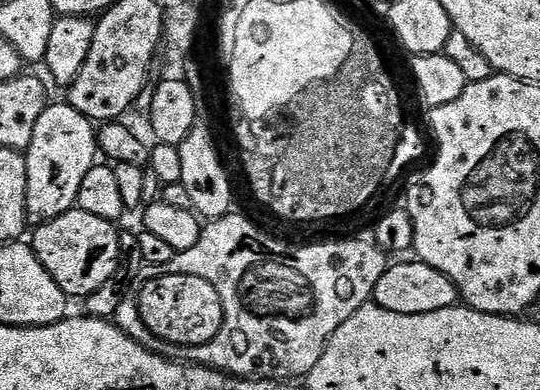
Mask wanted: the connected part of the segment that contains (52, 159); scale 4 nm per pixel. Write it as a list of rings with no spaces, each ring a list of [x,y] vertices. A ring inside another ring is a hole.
[[[68,103],[46,104],[43,115],[39,115],[39,123],[35,126],[35,135],[31,135],[31,143],[24,150],[24,155],[27,163],[29,221],[50,221],[76,206],[83,178],[99,161],[98,130],[94,122],[75,111],[75,107]]]

